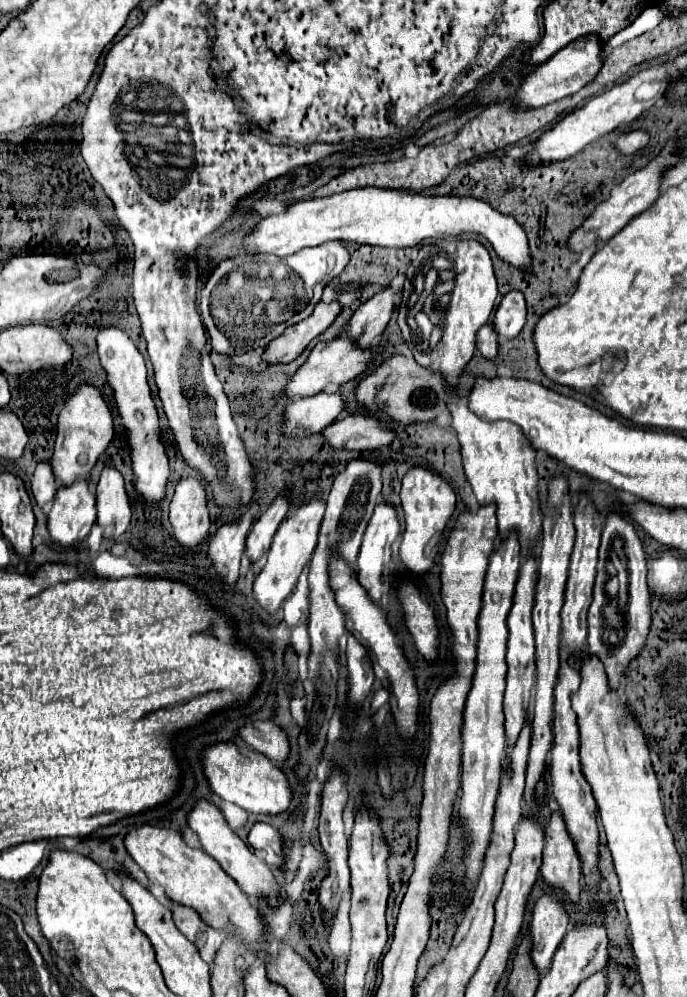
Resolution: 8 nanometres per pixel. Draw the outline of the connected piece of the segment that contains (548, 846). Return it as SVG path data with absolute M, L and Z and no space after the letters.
M553 809L553 815L545 829L541 877L553 889L561 889L571 903L579 903L581 861L573 843L569 841L569 833L565 831L565 823L557 809Z

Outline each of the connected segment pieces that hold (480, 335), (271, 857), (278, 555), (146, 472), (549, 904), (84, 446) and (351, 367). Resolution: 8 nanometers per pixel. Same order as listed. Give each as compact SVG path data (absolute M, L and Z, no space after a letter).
M483 325L477 331L477 351L485 359L495 359L495 355L497 355L497 335L493 333L491 325Z
M253 823L247 839L253 845L253 849L263 849L265 851L265 863L273 871L283 865L283 859L281 859L281 835L269 823Z
M311 499L309 503L303 503L301 507L291 509L289 515L281 521L273 537L273 543L269 547L267 563L253 583L253 597L267 613L275 615L281 609L281 603L293 593L303 567L307 565L307 561L311 559L311 553L317 547L317 533L319 533L323 513L325 513L325 503L321 499Z
M117 327L101 329L97 335L97 351L103 369L107 371L107 383L113 389L117 411L125 429L125 443L131 455L133 485L145 503L161 503L165 499L165 487L169 479L169 457L165 443L161 441L159 417L155 401L151 399L151 389L147 385L145 359L135 347L135 343Z
M543 895L535 903L533 919L529 925L531 933L529 955L539 975L543 975L549 969L551 959L567 933L567 927L569 917L567 911L563 909L563 903L553 895Z
M81 385L59 413L57 441L53 457L49 461L57 483L71 485L79 479L89 479L89 471L93 469L99 455L107 449L111 439L113 439L113 419L107 403L101 397L101 391L91 385Z
M343 337L335 339L335 341L329 341L329 343L317 343L311 349L307 361L293 375L289 375L289 381L283 389L283 395L287 399L293 399L293 397L311 397L311 395L317 395L317 393L323 393L323 391L333 393L333 391L339 389L341 383L361 375L365 371L367 363L371 361L373 353L375 351L371 347L369 349L359 349L353 341L343 339Z

